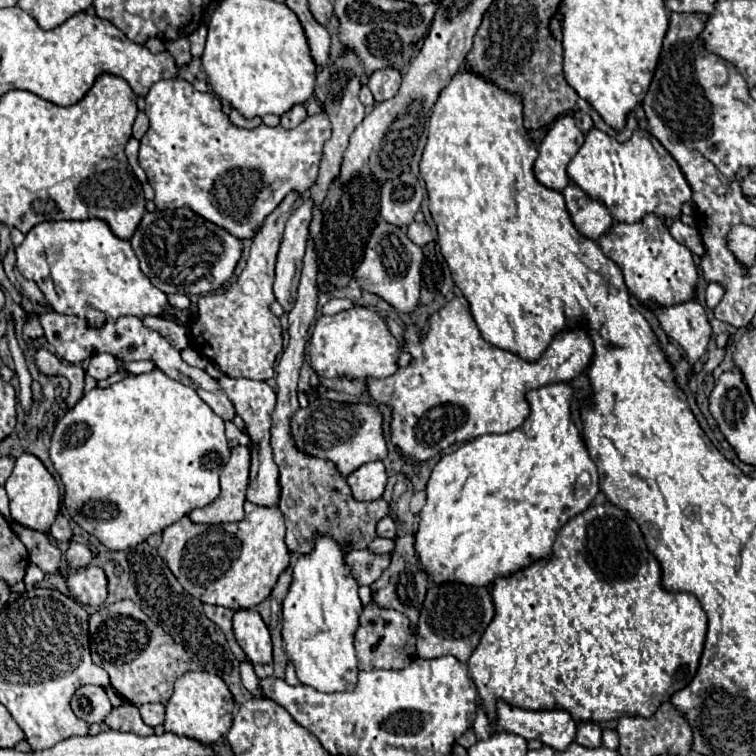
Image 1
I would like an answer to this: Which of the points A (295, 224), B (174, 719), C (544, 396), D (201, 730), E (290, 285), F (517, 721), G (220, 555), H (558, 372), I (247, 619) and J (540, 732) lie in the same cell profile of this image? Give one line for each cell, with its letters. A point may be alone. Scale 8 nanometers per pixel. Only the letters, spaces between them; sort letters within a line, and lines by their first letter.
A E
B D
C
F J
G
H
I

